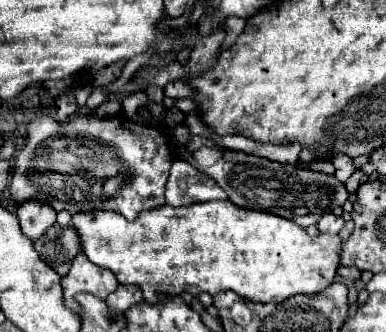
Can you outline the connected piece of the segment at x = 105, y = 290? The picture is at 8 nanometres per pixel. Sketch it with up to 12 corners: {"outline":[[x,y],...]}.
{"outline":[[80,252],[62,278],[64,304],[80,312],[78,292],[106,300],[118,286],[108,268]]}

